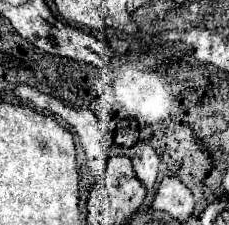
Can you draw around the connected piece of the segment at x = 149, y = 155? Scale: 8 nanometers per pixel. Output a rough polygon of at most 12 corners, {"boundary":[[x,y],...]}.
{"boundary":[[151,145],[133,157],[139,181],[151,191],[157,183],[159,157]]}

